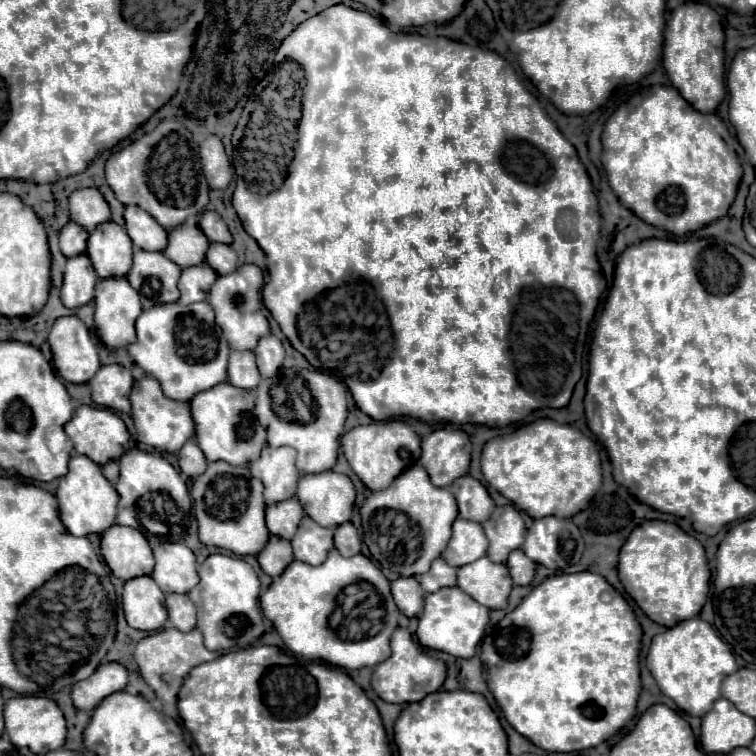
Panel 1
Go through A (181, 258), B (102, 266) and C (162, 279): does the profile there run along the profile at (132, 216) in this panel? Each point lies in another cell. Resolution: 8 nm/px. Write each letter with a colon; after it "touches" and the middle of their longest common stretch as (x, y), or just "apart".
A: touches (167, 241)
B: touches (129, 237)
C: touches (147, 250)

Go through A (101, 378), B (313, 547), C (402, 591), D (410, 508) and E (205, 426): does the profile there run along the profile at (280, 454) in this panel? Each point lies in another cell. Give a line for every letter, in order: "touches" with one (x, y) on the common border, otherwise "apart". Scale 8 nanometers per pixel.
A: apart
B: apart
C: apart
D: apart
E: touches (259, 455)

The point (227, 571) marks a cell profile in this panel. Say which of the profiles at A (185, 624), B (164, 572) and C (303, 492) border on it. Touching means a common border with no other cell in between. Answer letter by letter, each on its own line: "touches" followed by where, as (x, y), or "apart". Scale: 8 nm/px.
A: touches (195, 607)
B: touches (198, 579)
C: apart

